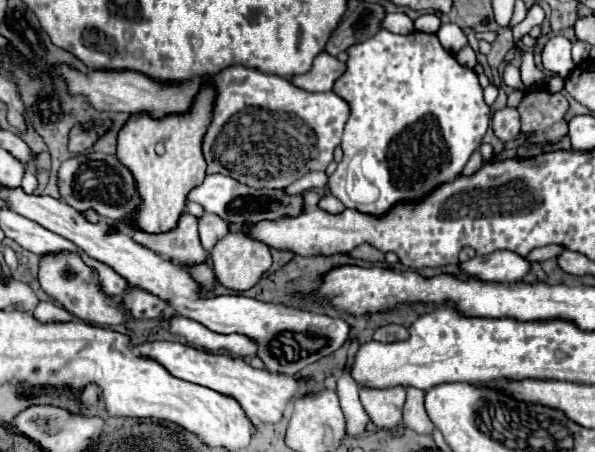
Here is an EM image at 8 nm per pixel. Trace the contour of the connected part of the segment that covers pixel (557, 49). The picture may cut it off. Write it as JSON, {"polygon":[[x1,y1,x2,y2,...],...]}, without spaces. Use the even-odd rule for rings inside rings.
{"polygon":[[562,35,550,37,542,49,544,69,566,79,572,73,572,69,576,67,570,57,570,47,572,47,572,43,566,37,562,37]]}

